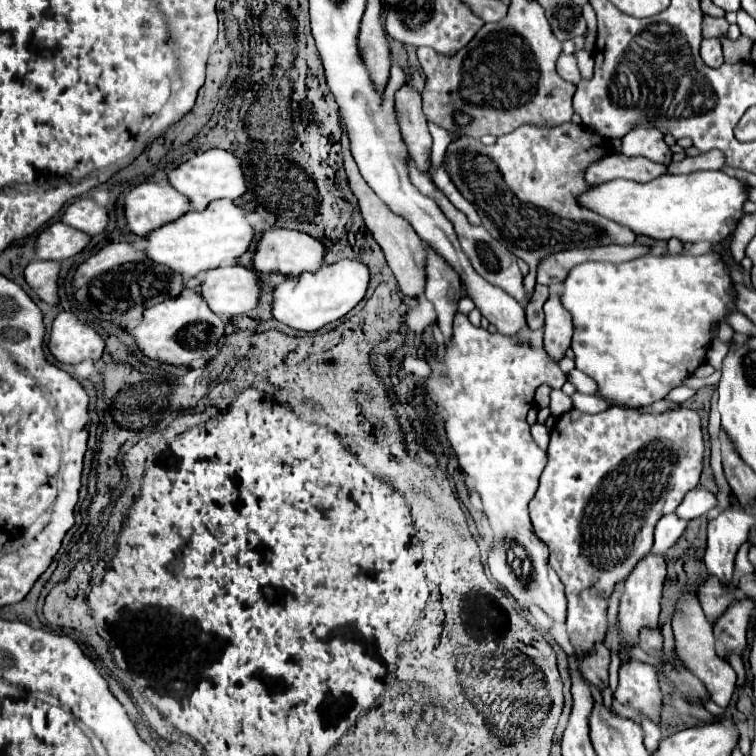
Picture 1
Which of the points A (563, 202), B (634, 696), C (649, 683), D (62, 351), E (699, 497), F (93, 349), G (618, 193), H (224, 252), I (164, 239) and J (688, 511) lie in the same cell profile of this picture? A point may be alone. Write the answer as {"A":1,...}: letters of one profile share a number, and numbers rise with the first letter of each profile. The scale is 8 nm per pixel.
{"A":1,"B":2,"C":2,"D":3,"E":4,"F":3,"G":5,"H":6,"I":6,"J":4}

